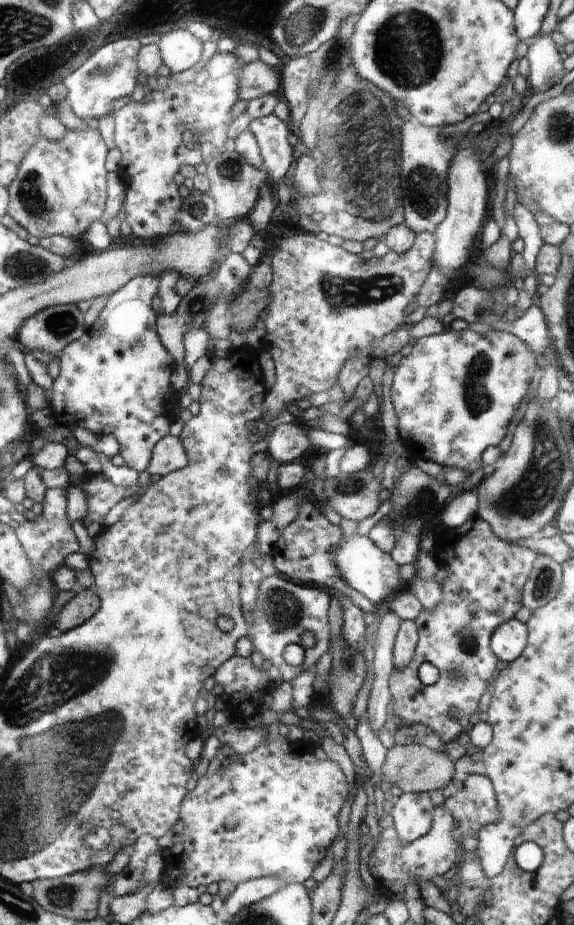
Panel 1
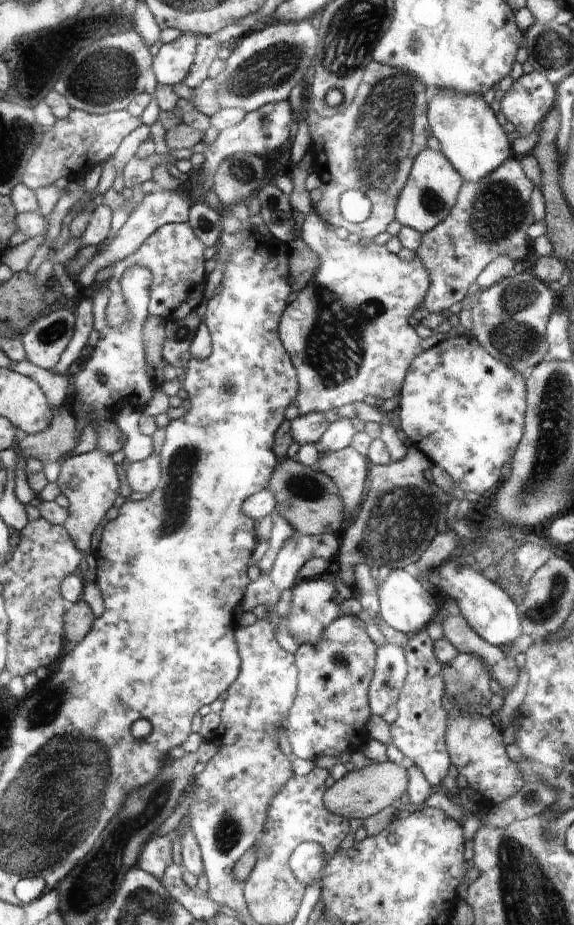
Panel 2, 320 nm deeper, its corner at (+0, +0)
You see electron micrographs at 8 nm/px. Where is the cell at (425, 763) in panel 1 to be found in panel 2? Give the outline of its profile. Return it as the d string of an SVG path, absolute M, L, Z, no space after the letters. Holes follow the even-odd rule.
M392 761L373 762L372 764L347 772L339 781L332 781L324 794L325 807L332 814L351 819L365 820L378 811L390 806L393 800L400 798L408 789L408 774L406 765L397 765Z

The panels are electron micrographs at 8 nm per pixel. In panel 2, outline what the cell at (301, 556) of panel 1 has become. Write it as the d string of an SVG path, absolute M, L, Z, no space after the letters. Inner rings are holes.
M388 641L377 646L368 694L372 714L381 716L388 708L397 704L406 675L405 651Z

